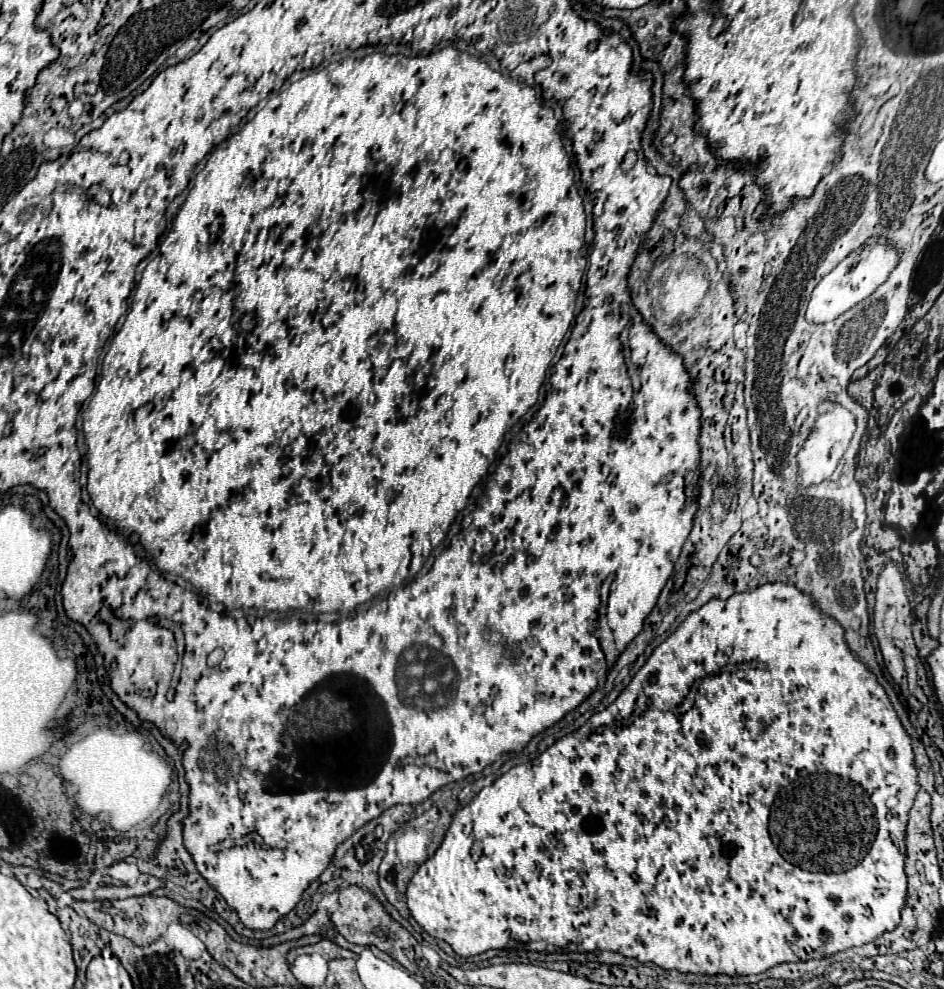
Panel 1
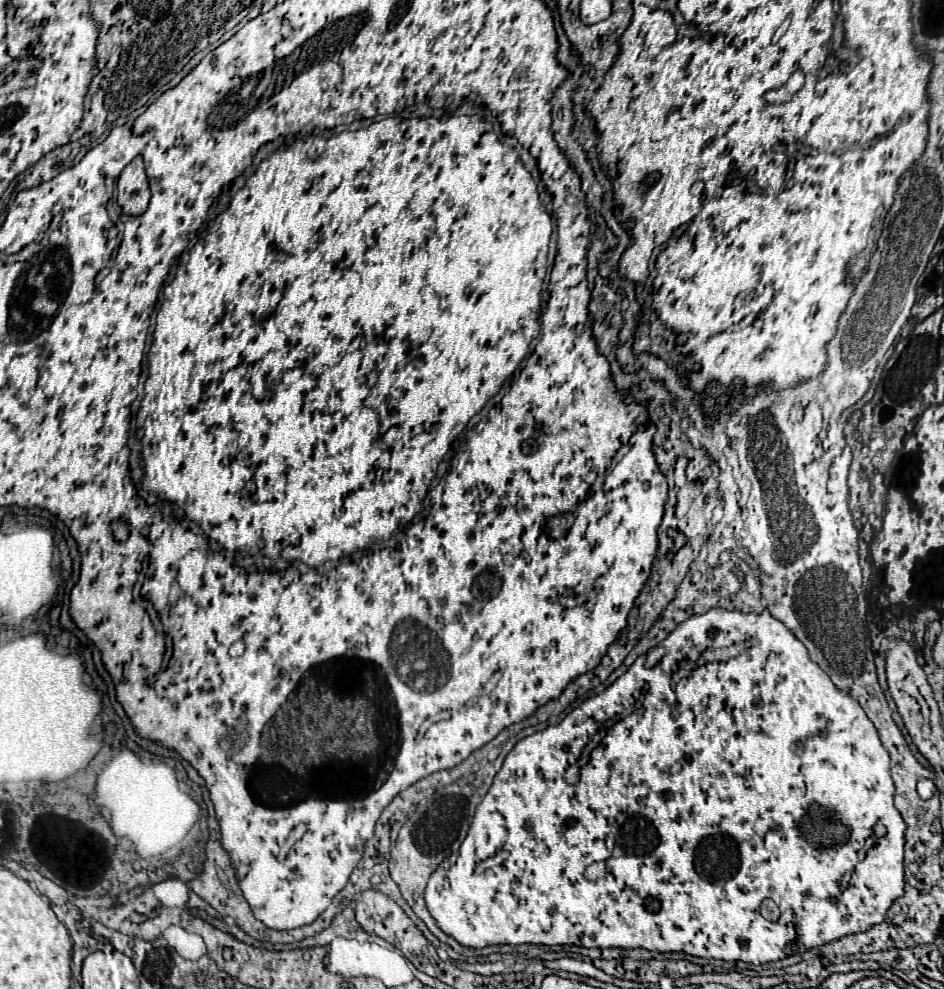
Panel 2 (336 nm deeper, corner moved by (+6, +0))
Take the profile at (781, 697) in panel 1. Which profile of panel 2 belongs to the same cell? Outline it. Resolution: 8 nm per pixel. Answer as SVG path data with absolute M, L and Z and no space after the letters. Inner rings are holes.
M710 609L708 613L702 613L702 615L694 615L690 619L686 619L682 625L679 625L670 635L668 635L662 642L664 646L667 646L667 654L664 657L666 663L658 663L658 667L654 669L646 669L644 667L644 655L640 659L634 661L634 665L624 673L620 675L608 689L605 689L602 693L590 697L580 705L576 707L574 711L570 711L564 721L560 725L552 725L552 727L546 727L544 731L536 731L534 735L518 741L514 745L514 749L508 753L502 769L498 771L498 775L494 777L494 783L490 787L490 791L484 795L482 803L478 805L476 809L476 815L474 815L474 821L470 825L470 831L464 839L464 843L460 845L458 849L458 855L450 859L450 867L448 871L436 871L426 887L426 905L428 905L428 911L432 913L432 917L436 919L436 923L440 925L440 929L448 935L452 935L460 945L466 945L466 947L488 947L488 945L498 945L498 943L508 943L508 945L522 945L522 943L536 943L536 945L580 945L580 947L622 947L622 949L636 949L636 947L642 947L642 949L650 949L650 951L660 951L660 953L666 953L666 951L684 951L688 955L694 955L694 957L708 957L708 959L722 959L722 961L746 961L746 963L754 963L754 965L762 965L762 963L768 963L768 961L778 961L778 959L784 959L786 957L786 947L788 945L794 945L794 943L802 943L804 949L812 949L812 947L820 947L824 943L830 943L830 941L836 941L844 935L850 935L850 933L860 933L860 931L866 931L870 929L872 925L876 923L882 923L884 921L884 915L888 911L888 907L898 899L902 897L904 893L904 831L906 831L906 823L902 821L900 813L896 811L894 807L894 783L892 783L892 777L890 777L890 757L886 753L886 749L882 747L880 743L880 737L878 737L878 731L874 729L874 725L868 721L866 713L862 711L862 707L848 695L848 693L842 693L834 687L834 683L826 677L826 673L822 673L822 669L818 665L814 665L808 657L808 651L806 647L782 625L782 621L774 619L770 613L762 613L762 615L744 615L740 611L726 611L726 609ZM680 661L688 661L692 665L692 669L688 671L688 675L680 677L676 685L672 685L672 673L680 669ZM608 723L608 735L604 735L602 739L602 745L596 747L592 751L592 761L588 767L582 769L582 775L580 775L580 783L578 785L568 785L566 779L564 779L564 773L566 769L570 767L570 763L576 763L582 749L592 741L592 737L600 731L600 727L606 727ZM596 861L604 861L606 863L606 873L602 879L596 879L596 881L588 881L584 871L588 865L596 863ZM646 897L658 897L662 907L658 913L650 913L646 911ZM770 897L778 903L778 909L780 909L780 921L778 923L770 923L766 921L762 915L760 915L760 903Z

